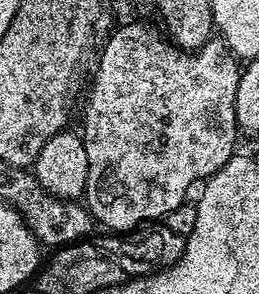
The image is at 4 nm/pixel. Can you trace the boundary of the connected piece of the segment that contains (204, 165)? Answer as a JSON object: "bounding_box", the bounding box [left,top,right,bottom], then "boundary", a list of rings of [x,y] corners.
{"bounding_box":[80,21,240,233],"boundary":[[[133,21],[127,27],[119,26],[114,34],[101,44],[102,56],[98,59],[98,68],[94,71],[94,80],[90,83],[90,96],[86,99],[86,108],[82,111],[82,129],[80,136],[88,157],[87,185],[84,203],[91,216],[106,226],[110,233],[125,233],[133,231],[139,225],[151,221],[162,221],[165,216],[176,209],[181,203],[187,202],[190,186],[194,182],[205,181],[217,173],[229,159],[239,150],[240,132],[236,121],[236,85],[240,74],[239,60],[226,48],[226,42],[221,37],[211,37],[199,51],[181,51],[165,38],[158,39],[154,31],[149,31],[142,21]]]}

